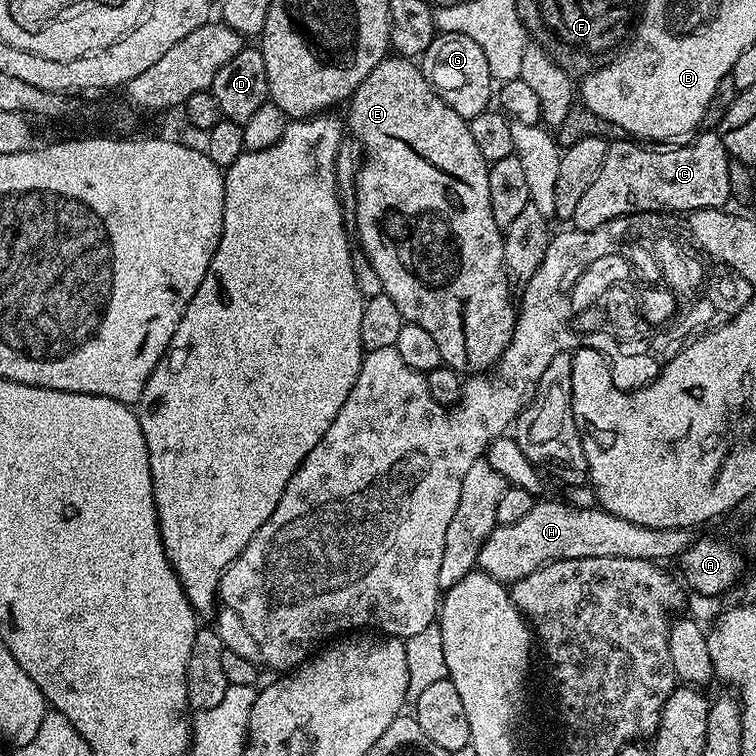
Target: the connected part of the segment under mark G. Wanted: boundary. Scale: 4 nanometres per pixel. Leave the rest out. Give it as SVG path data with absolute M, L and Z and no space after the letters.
M458 33L437 34L423 54L422 67L425 78L442 102L463 120L473 120L478 114L489 111L491 104L488 103L494 100L494 81L486 55L473 39Z

